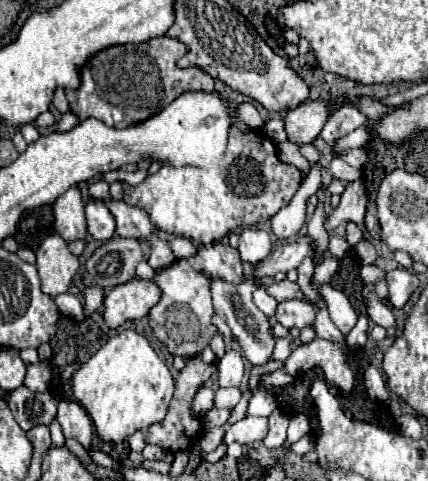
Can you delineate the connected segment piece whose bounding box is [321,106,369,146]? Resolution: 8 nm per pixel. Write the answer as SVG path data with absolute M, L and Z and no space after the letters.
M343 106L329 118L329 122L325 124L325 128L321 132L321 138L329 146L335 146L335 142L339 138L351 134L355 128L359 128L363 124L369 124L367 116L363 116L355 106Z

